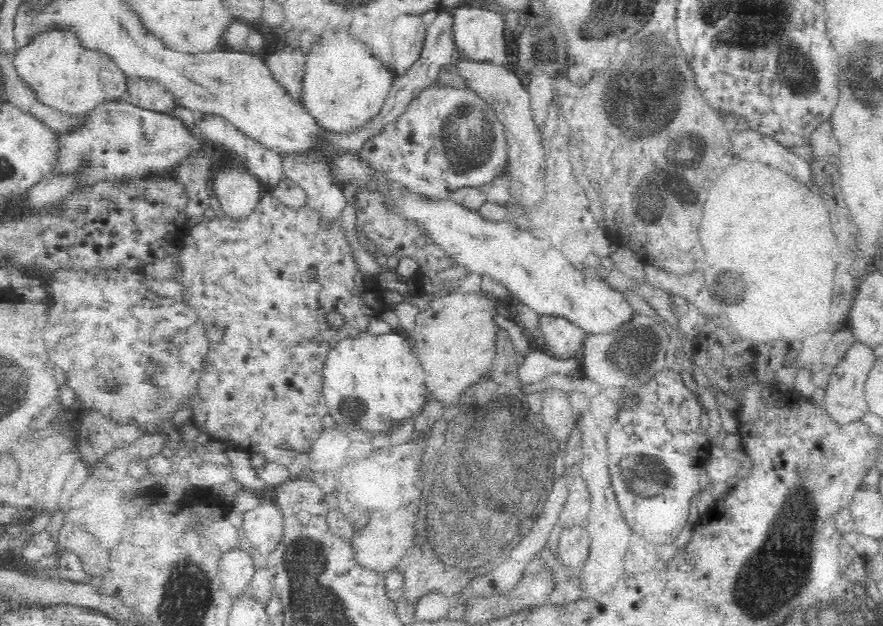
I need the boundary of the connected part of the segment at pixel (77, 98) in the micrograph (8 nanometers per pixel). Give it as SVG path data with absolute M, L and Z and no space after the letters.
M46 29L42 32L38 32L38 34L34 34L32 38L30 38L30 42L32 44L28 44L28 46L24 46L24 48L20 47L10 47L10 55L12 59L13 65L16 67L18 74L29 84L30 87L36 91L37 100L42 104L42 106L48 106L48 108L56 109L57 111L62 111L68 115L84 115L90 116L94 113L98 108L103 105L110 105L113 103L120 103L125 100L128 95L130 83L132 79L128 76L124 71L118 67L118 63L114 60L114 57L110 54L106 54L102 50L95 50L94 48L89 48L85 44L82 44L81 39L79 38L79 33L75 32L72 29Z

